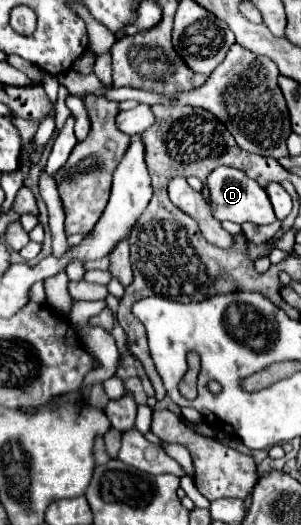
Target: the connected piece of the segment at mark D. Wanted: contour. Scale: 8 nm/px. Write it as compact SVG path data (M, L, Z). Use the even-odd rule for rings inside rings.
M220 166L216 168L210 176L208 176L208 188L210 188L210 208L216 220L224 222L252 222L252 224L272 224L276 220L270 198L266 194L266 190L262 186L258 186L258 182L254 182L252 178L248 178L246 174L242 174L236 168L226 168Z

